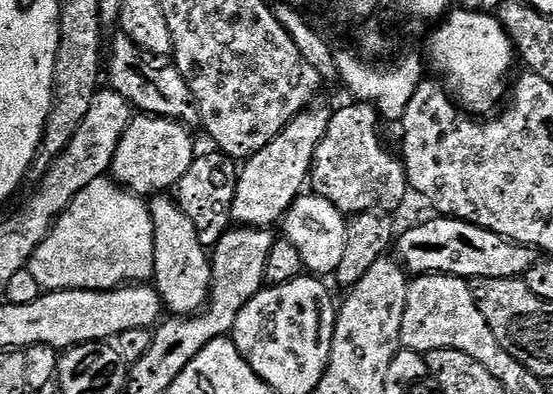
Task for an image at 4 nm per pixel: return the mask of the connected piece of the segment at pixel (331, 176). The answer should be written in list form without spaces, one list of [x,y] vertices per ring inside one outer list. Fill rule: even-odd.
[[[355,101],[354,106],[342,106],[330,115],[328,132],[316,148],[314,163],[308,179],[313,193],[318,194],[340,211],[353,216],[371,212],[394,212],[408,195],[406,167],[397,157],[386,151],[378,135],[380,115],[366,102]]]

